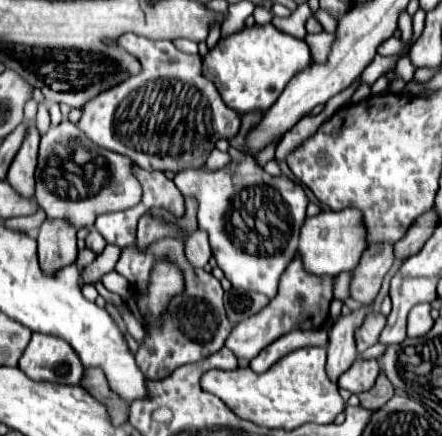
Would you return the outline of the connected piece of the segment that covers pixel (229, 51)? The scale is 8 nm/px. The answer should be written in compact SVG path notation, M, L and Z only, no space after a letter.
M270 22L264 26L254 24L226 38L220 38L218 44L208 50L206 56L202 56L202 74L210 82L214 82L222 100L232 110L244 114L252 110L264 112L266 108L270 108L270 104L274 104L276 96L280 96L290 78L310 64L312 60L306 42L292 38Z

